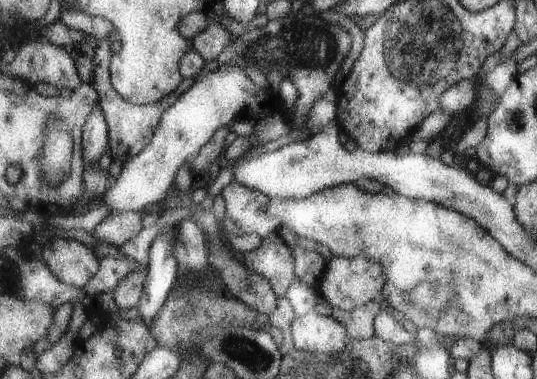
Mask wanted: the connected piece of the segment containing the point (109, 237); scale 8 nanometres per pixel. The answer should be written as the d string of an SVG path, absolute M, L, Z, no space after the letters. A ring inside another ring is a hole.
M113 211L94 228L99 245L123 246L131 238L138 240L143 230L144 213Z

